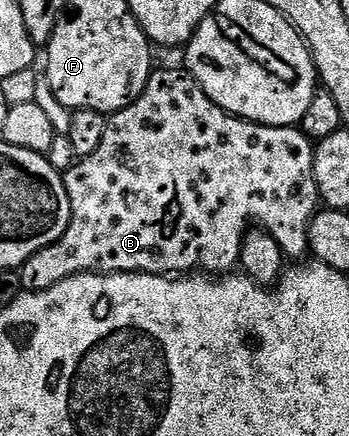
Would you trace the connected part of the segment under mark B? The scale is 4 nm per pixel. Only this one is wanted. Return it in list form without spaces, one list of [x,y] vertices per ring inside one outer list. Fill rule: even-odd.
[[[179,70],[179,72],[158,72],[155,71],[151,75],[150,79],[146,81],[144,87],[135,95],[134,99],[130,101],[130,105],[126,108],[121,108],[118,112],[113,113],[107,119],[106,129],[104,130],[104,136],[100,138],[100,144],[96,146],[96,150],[90,156],[83,156],[77,162],[71,166],[67,172],[64,172],[64,183],[66,186],[66,197],[70,203],[70,221],[66,229],[62,231],[62,236],[55,244],[48,245],[47,248],[42,248],[39,252],[33,252],[32,255],[22,263],[22,267],[18,272],[19,285],[25,291],[39,292],[40,290],[46,290],[52,286],[56,286],[56,282],[60,282],[64,278],[69,276],[81,276],[83,272],[150,272],[153,276],[170,276],[171,274],[226,274],[231,271],[239,263],[239,256],[241,254],[242,240],[248,231],[248,226],[254,225],[270,235],[282,250],[283,257],[290,258],[290,256],[298,256],[294,258],[302,258],[307,255],[308,245],[306,243],[306,230],[310,226],[310,220],[313,218],[315,212],[319,211],[320,201],[318,199],[318,187],[314,182],[314,149],[315,145],[310,139],[303,134],[301,127],[291,126],[288,128],[270,128],[266,124],[254,124],[251,120],[244,120],[240,116],[232,116],[230,113],[225,112],[220,106],[216,106],[206,97],[204,90],[194,80],[194,77],[187,74],[185,71]]]

